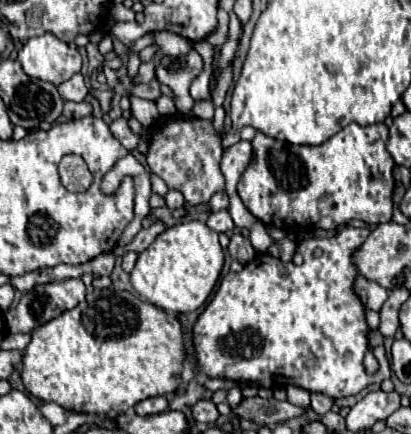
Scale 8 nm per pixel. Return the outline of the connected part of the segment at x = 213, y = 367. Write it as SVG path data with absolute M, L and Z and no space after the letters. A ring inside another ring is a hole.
M349 226L333 238L303 240L299 250L305 262L301 266L295 266L293 262L283 264L279 258L263 252L257 254L241 272L229 272L223 276L213 300L193 324L197 374L271 390L281 386L299 386L307 392L321 392L331 398L353 396L369 384L381 384L389 378L391 368L383 346L373 350L379 370L375 374L367 374L363 366L369 328L365 322L365 308L353 292L353 280L359 272L351 254L367 236L367 228Z

